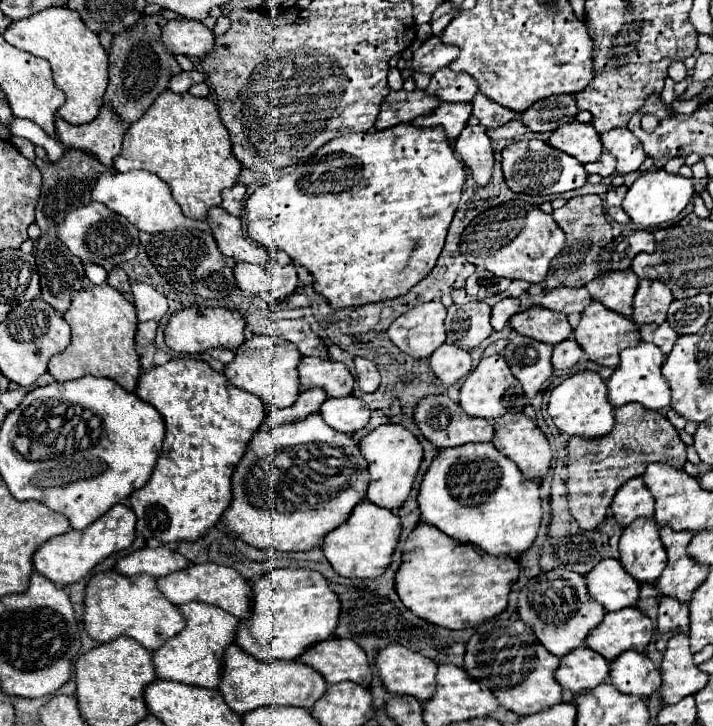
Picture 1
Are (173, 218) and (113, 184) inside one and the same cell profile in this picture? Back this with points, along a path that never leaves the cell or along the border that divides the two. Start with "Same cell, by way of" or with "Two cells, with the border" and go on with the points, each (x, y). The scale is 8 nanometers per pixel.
Same cell, by way of (130, 199)

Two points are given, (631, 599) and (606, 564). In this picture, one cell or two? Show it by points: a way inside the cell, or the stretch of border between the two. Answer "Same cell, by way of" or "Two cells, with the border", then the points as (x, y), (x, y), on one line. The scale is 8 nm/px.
Same cell, by way of (615, 595)

